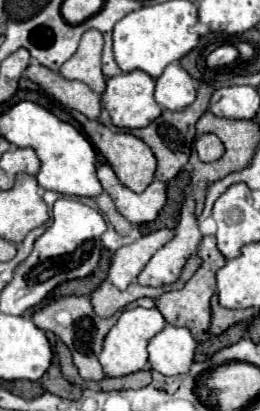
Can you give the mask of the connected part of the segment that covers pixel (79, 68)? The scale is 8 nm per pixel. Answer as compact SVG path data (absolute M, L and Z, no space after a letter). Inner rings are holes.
M88 29L78 45L78 51L62 65L60 75L66 79L76 79L86 83L88 87L92 87L92 91L96 91L102 97L102 93L106 91L106 83L108 79L102 71L102 63L100 63L100 55L104 50L104 35L98 29Z

